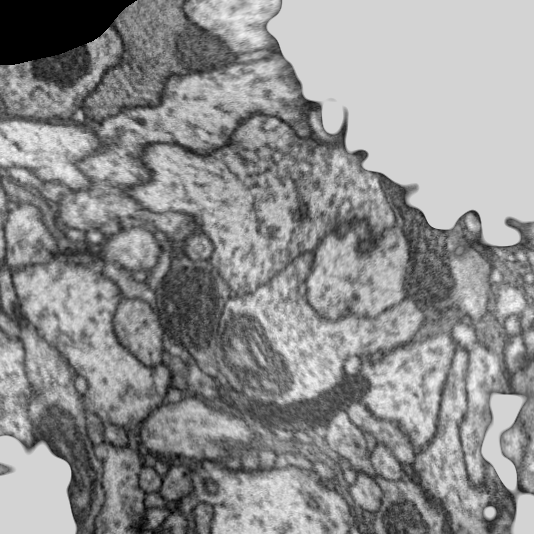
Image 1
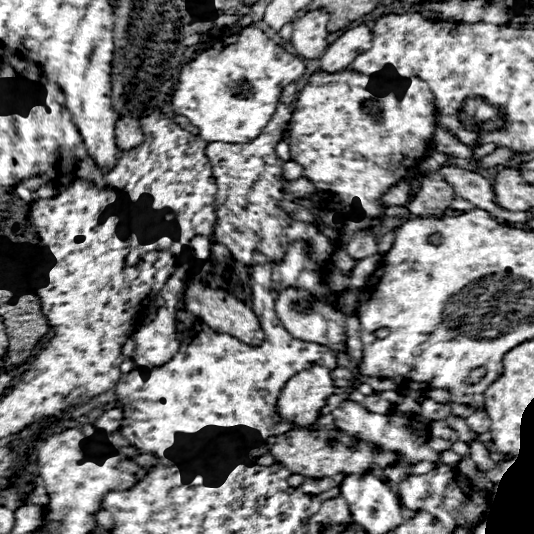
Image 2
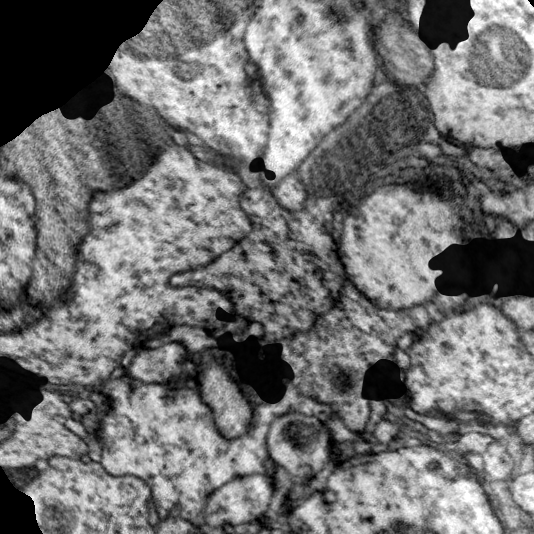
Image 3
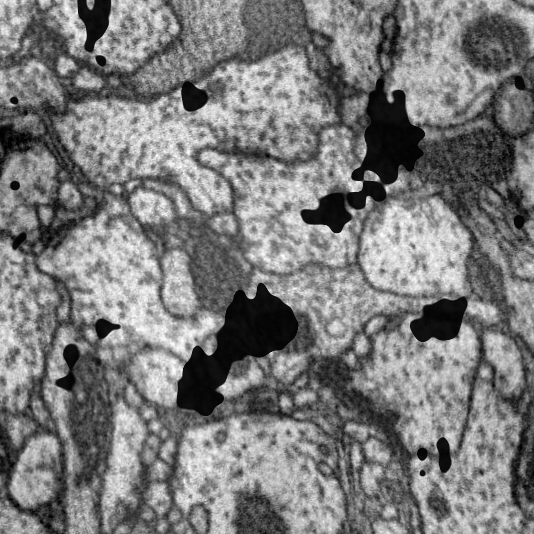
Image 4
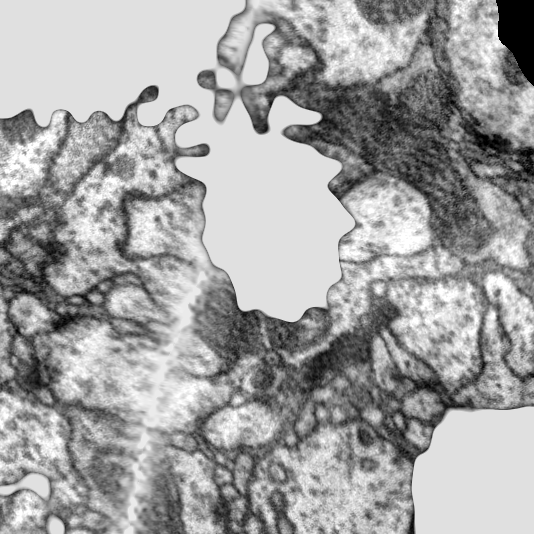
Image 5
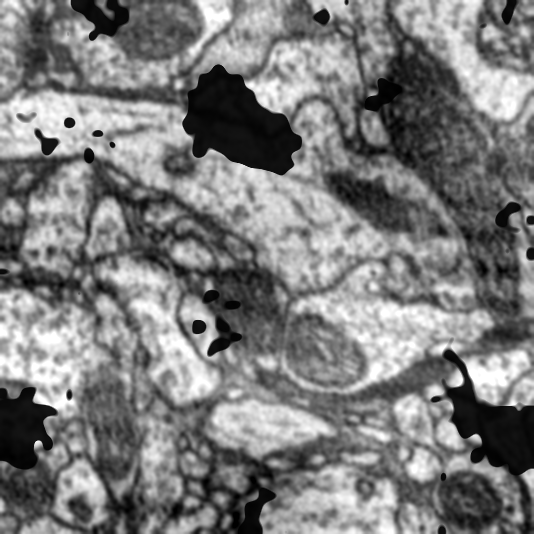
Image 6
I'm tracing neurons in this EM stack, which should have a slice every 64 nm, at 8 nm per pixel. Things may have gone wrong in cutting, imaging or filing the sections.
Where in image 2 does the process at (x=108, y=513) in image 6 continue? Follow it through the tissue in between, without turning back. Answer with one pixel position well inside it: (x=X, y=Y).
(x=373, y=502)

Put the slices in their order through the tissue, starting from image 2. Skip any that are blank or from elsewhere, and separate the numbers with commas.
2, 3, 4, 5, 1, 6

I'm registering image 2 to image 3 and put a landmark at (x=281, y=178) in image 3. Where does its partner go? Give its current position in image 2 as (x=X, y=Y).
(x=108, y=126)

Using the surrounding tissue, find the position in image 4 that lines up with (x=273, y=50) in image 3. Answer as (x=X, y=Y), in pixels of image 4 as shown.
(x=419, y=27)

